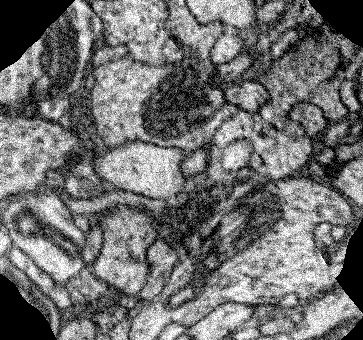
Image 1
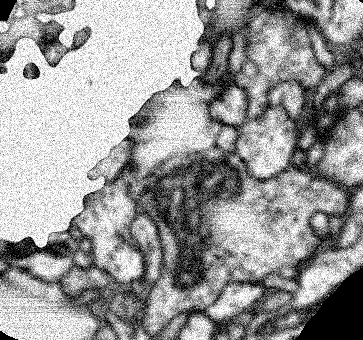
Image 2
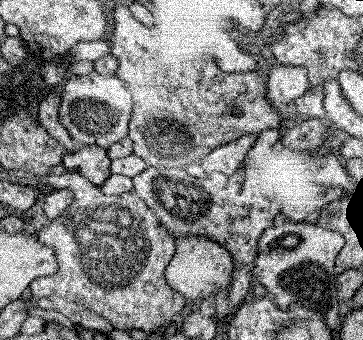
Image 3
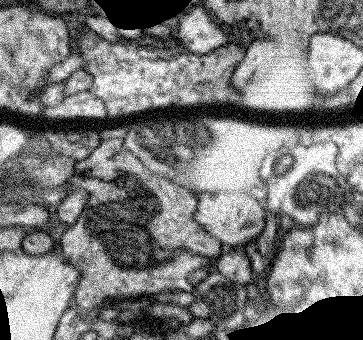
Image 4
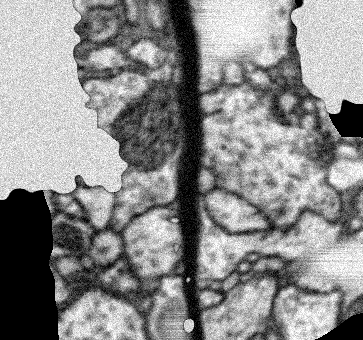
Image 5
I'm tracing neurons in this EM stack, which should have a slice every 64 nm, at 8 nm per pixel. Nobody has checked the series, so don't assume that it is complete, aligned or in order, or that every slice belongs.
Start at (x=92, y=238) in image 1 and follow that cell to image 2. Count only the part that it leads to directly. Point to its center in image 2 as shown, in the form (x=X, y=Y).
(x=82, y=256)

